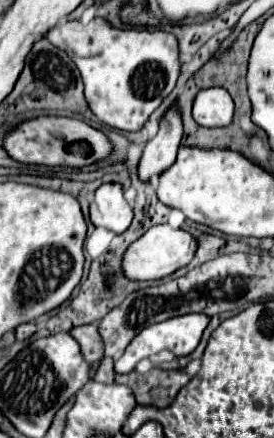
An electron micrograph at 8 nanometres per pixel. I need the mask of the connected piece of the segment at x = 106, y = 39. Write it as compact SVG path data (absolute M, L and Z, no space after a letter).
M93 18L89 24L59 22L45 38L53 46L67 50L81 72L91 112L111 128L123 132L141 130L151 112L175 88L181 62L173 34L161 30L117 30L103 18Z

